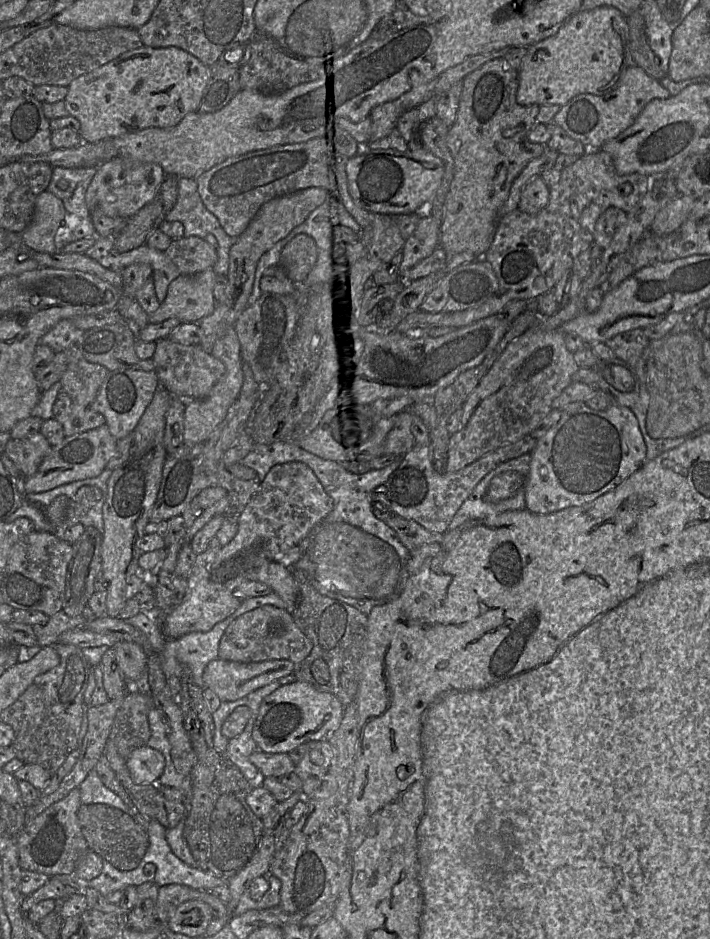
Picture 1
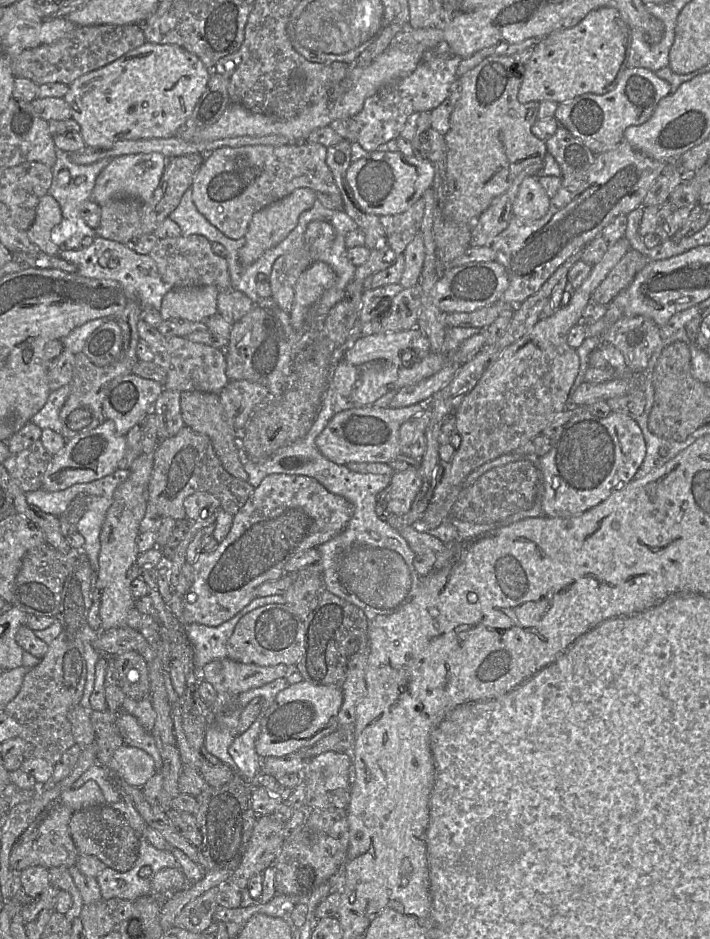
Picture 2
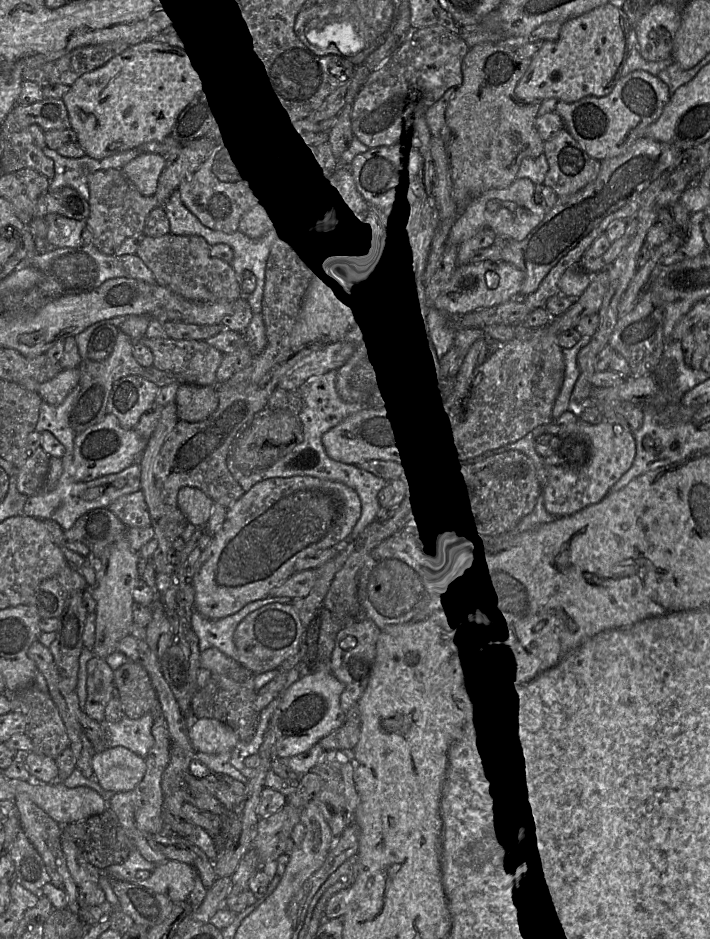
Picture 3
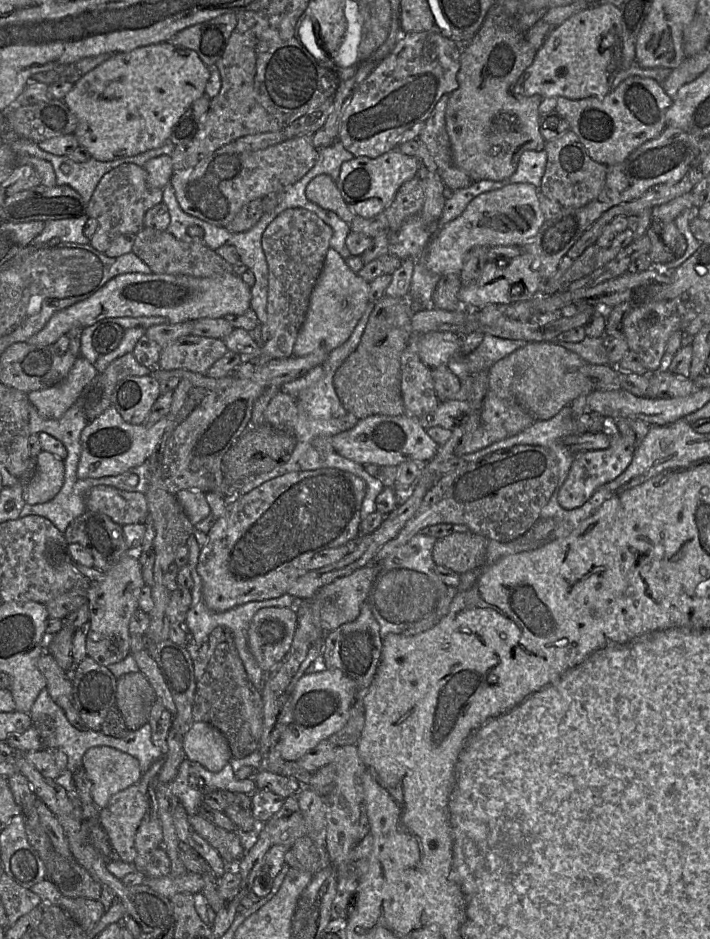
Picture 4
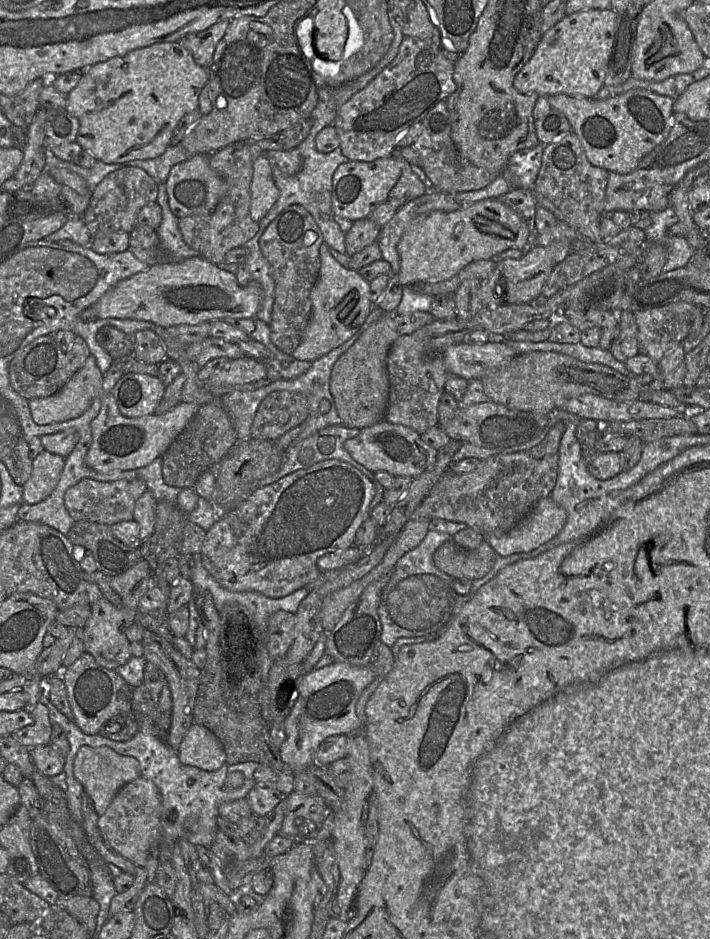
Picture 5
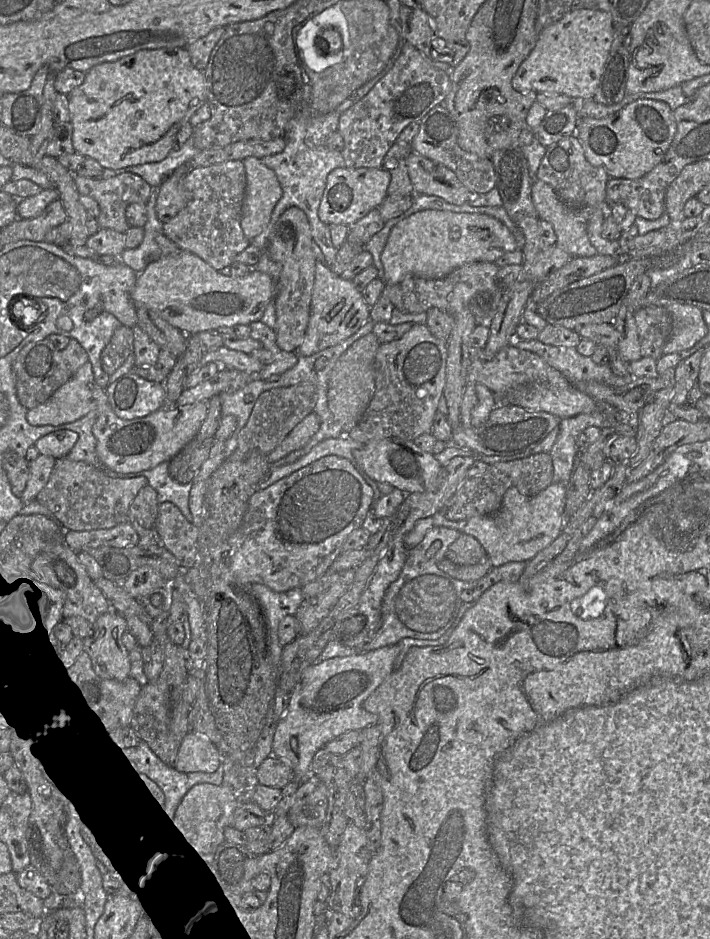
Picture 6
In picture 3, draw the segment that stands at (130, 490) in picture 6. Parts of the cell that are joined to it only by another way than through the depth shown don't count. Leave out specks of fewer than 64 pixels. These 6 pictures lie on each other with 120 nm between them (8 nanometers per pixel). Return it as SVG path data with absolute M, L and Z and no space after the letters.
M142 490L117 498L109 505L108 509L128 528L151 527L151 518Z

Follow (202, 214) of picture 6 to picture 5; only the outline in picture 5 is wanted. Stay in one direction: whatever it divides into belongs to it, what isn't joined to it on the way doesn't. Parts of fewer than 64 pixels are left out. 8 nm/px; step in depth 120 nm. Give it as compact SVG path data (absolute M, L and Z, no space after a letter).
M239 140L209 155L210 167L220 175L227 185L225 196L208 215L192 215L179 218L179 229L185 243L210 262L225 263L227 252L242 247L255 236L259 223L250 216L250 185L254 161L264 153L263 149L252 141Z

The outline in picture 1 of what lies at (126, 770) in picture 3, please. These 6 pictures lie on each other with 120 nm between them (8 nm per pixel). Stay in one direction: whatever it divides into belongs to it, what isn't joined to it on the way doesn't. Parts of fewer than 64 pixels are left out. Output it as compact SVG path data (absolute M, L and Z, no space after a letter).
M143 746L129 755L126 759L126 767L133 783L156 784L164 771L165 758L158 750Z

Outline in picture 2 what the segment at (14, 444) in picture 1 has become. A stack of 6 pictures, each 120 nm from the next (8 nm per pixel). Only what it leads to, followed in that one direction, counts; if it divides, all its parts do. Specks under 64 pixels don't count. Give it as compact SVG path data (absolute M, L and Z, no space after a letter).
M39 439L21 452L10 454L2 464L24 492L32 492L41 489L44 473L52 458L53 455Z

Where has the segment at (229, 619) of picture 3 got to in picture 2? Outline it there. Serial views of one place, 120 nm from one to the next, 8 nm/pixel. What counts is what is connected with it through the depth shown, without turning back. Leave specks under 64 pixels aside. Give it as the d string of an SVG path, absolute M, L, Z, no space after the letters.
M270 595L254 598L233 618L219 626L203 624L185 625L187 639L193 649L194 664L201 676L201 669L209 662L227 657L227 641L231 637L237 623L247 613L268 604L285 604L283 595Z

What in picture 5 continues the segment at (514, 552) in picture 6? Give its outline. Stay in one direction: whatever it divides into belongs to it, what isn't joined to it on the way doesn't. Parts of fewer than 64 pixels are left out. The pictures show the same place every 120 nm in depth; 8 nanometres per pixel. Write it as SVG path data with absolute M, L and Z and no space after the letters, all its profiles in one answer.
M549 496L539 500L526 517L508 533L484 536L484 540L499 556L525 553L558 535L566 521L566 510Z

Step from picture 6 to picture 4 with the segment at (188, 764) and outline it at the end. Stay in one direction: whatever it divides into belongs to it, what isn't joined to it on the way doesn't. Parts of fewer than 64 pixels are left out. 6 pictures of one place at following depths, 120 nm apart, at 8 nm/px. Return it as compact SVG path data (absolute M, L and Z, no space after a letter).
M197 721L183 741L186 759L200 763L211 772L220 771L232 758L225 736L207 722Z

